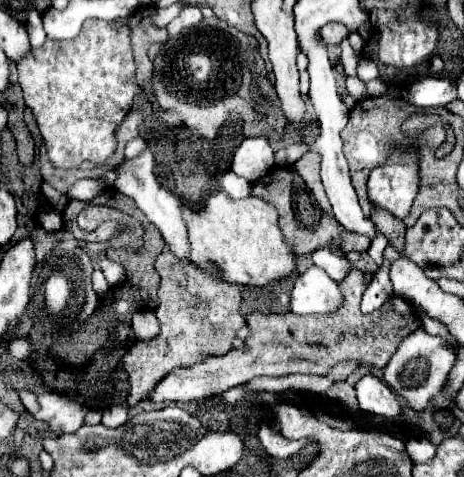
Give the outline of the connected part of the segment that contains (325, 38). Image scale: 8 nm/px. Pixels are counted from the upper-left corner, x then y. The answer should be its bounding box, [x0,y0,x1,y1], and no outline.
[320,23,350,45]

